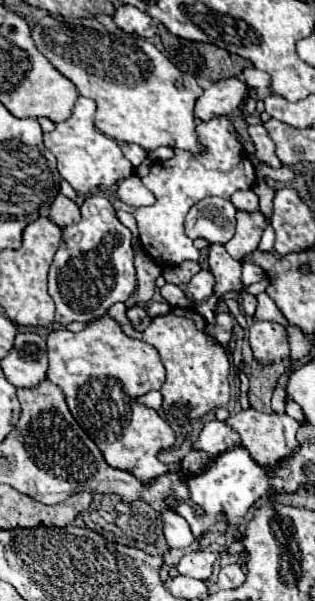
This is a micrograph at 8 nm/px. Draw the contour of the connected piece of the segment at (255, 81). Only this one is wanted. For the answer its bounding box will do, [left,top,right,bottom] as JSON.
[243,66,269,92]

